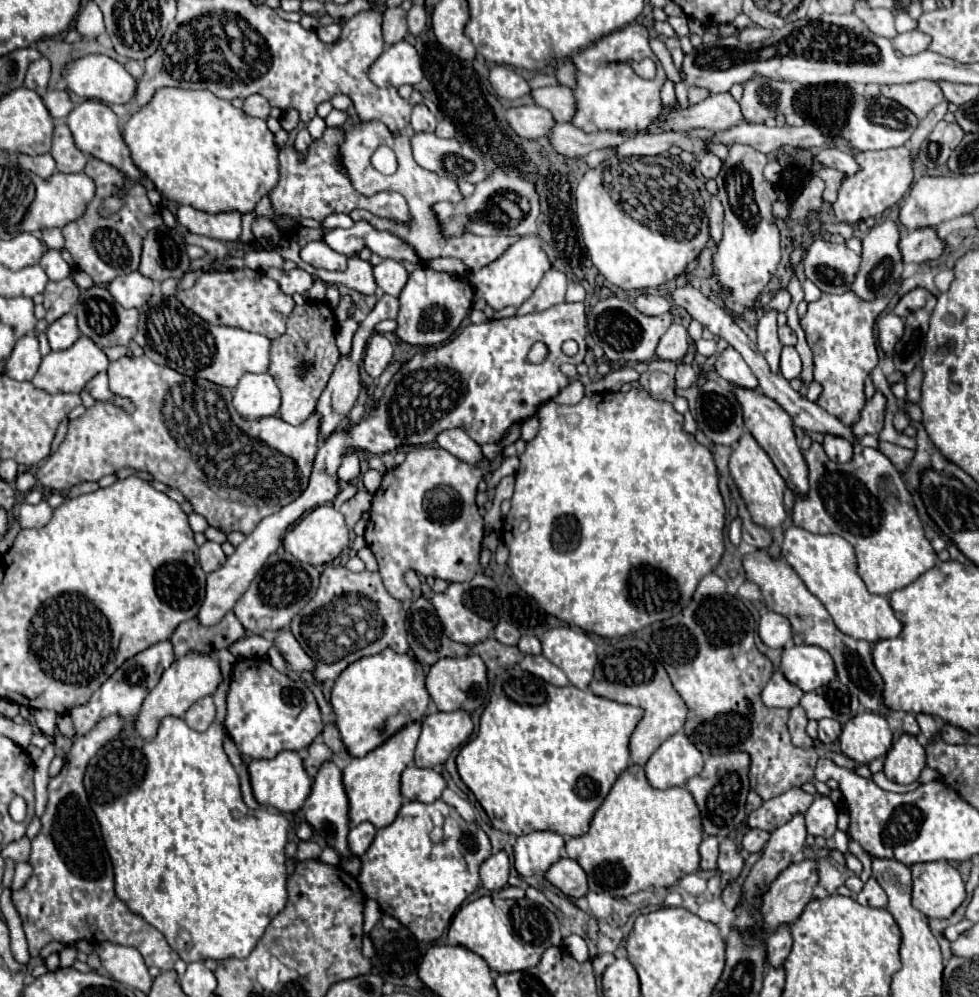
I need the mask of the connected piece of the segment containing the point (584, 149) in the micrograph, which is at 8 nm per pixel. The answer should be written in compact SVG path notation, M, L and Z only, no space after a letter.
M554 123L548 131L548 141L552 149L564 157L586 155L594 149L604 149L610 145L618 145L636 133L582 133L574 129L570 123Z

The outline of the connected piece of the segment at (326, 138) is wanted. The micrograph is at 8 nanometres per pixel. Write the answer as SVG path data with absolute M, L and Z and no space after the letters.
M326 127L324 135L310 143L310 147L304 153L298 153L294 147L280 149L278 161L280 161L280 181L278 185L268 193L270 205L274 211L272 223L280 227L282 235L288 235L292 227L298 227L294 223L294 217L306 217L306 219L326 219L332 213L352 213L358 207L380 207L384 201L400 201L400 221L406 225L410 219L408 203L402 195L396 193L380 193L376 197L364 199L352 185L346 167L340 159L340 145L344 141L344 129L340 127Z

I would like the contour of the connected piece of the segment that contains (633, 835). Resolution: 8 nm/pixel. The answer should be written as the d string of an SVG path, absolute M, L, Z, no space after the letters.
M630 765L626 771L620 773L620 777L616 779L616 783L612 785L610 793L606 795L604 803L596 809L592 821L590 821L590 829L588 833L580 835L580 837L568 837L566 839L566 845L564 845L564 851L570 859L574 859L588 875L588 887L590 891L596 891L596 893L608 893L612 897L628 897L632 893L638 893L638 891L656 891L656 889L662 889L662 887L670 887L674 885L676 881L680 881L684 875L688 873L694 873L698 871L698 845L702 841L702 823L700 823L700 817L698 817L698 807L694 805L694 799L690 797L690 791L686 791L684 787L670 787L670 789L654 789L650 787L646 775L644 775L644 769L640 765Z

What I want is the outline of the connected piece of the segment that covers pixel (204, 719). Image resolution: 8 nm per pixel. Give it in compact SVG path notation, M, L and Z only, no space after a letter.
M204 697L184 715L186 725L192 727L194 731L206 731L214 723L214 719L216 719L216 707L212 697Z

